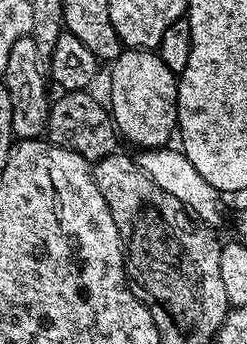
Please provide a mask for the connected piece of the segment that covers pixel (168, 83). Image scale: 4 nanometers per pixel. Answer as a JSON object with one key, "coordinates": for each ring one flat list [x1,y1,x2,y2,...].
{"coordinates":[[127,49,113,61,111,68,109,105,119,135,148,150,165,145,178,118,176,74,151,49]]}

